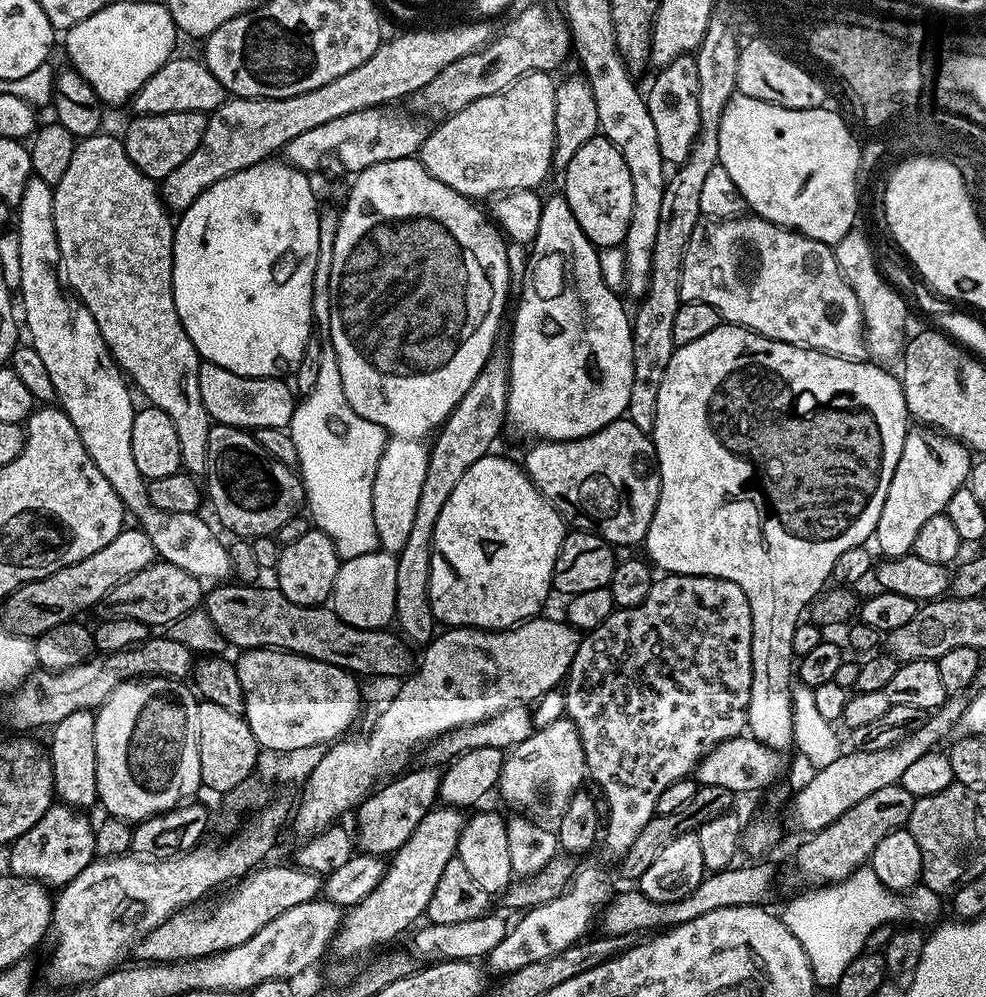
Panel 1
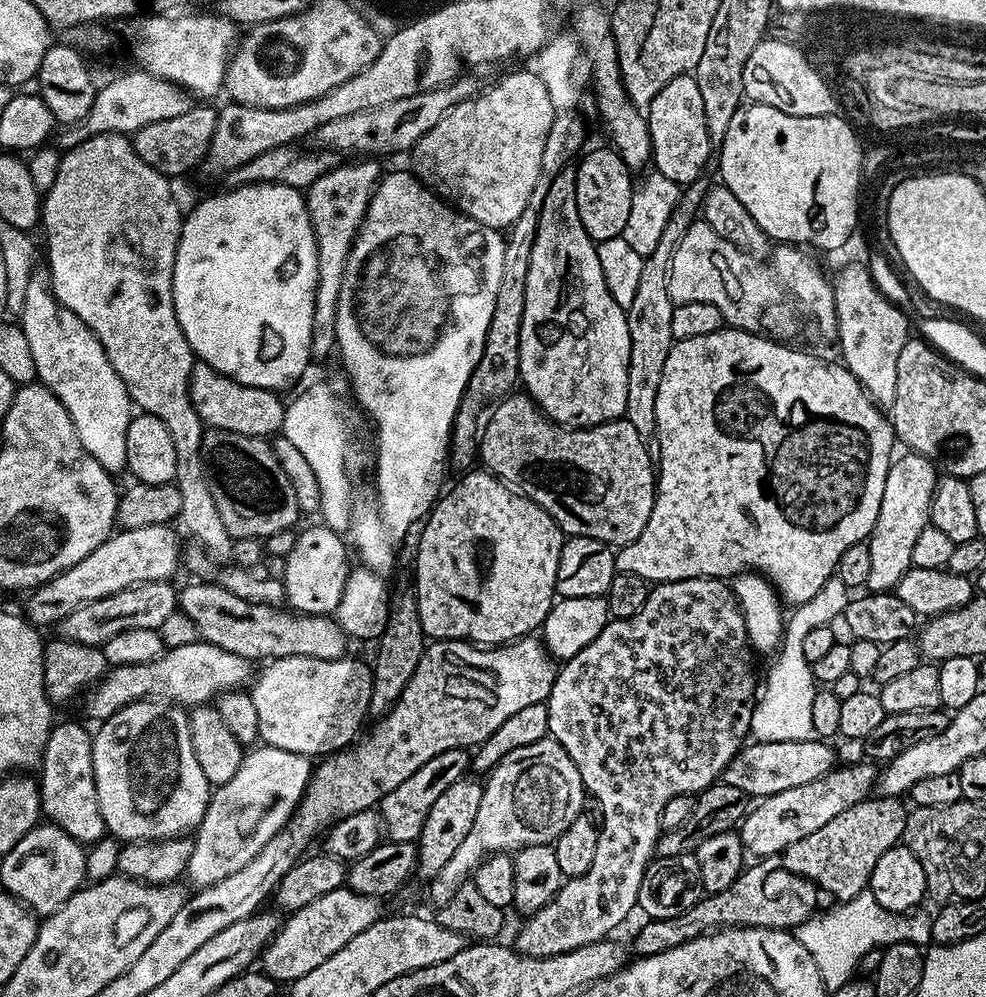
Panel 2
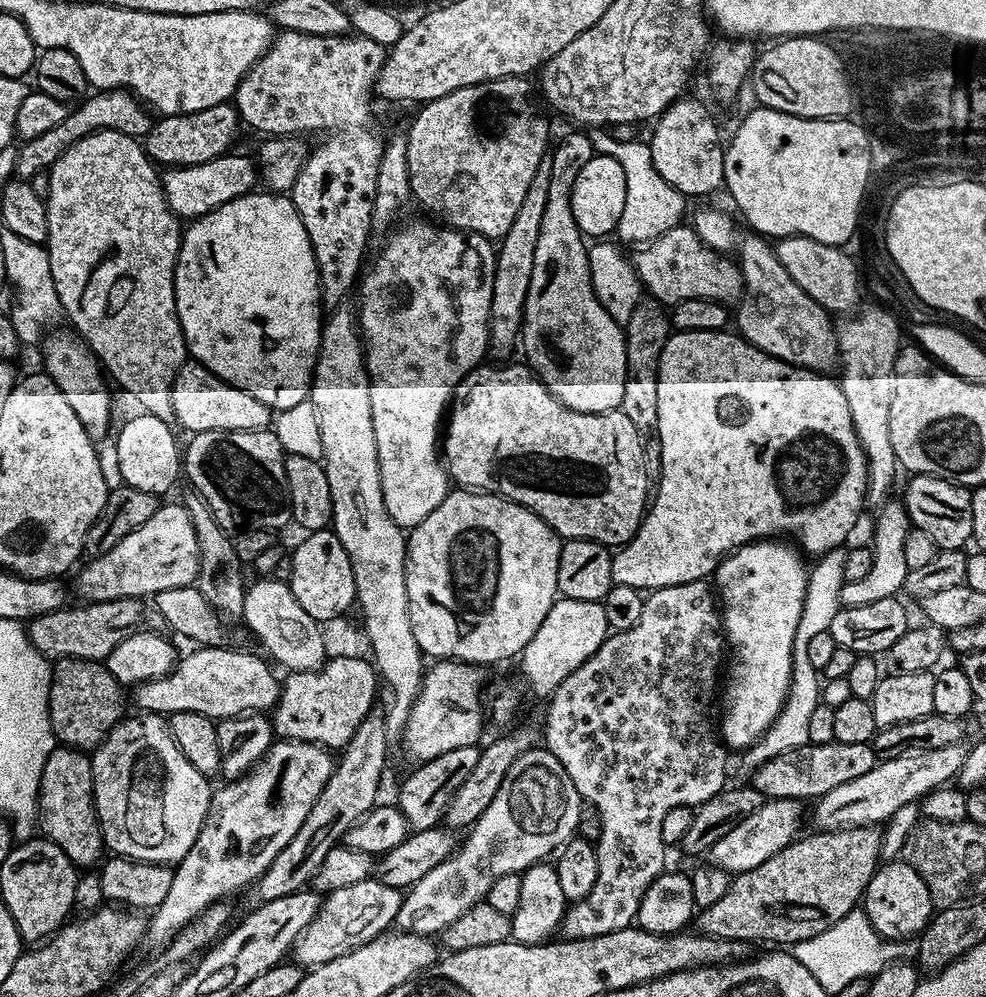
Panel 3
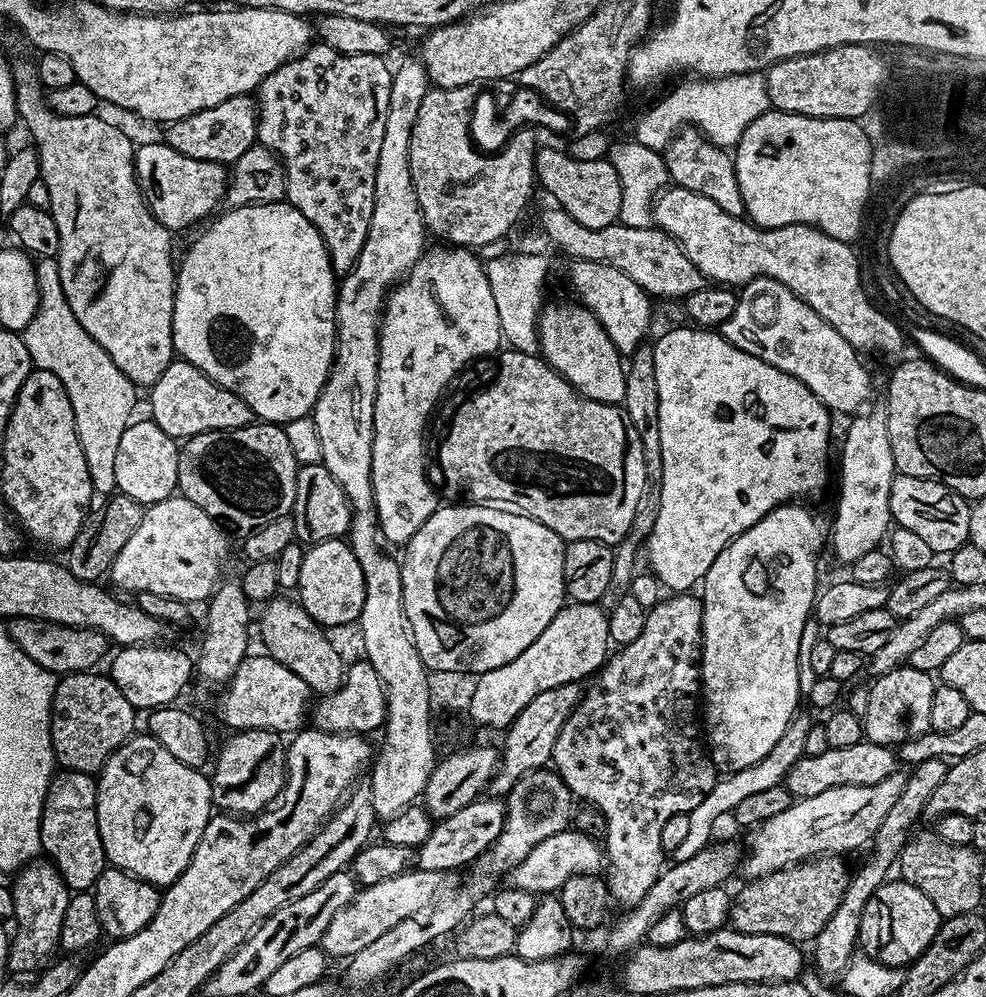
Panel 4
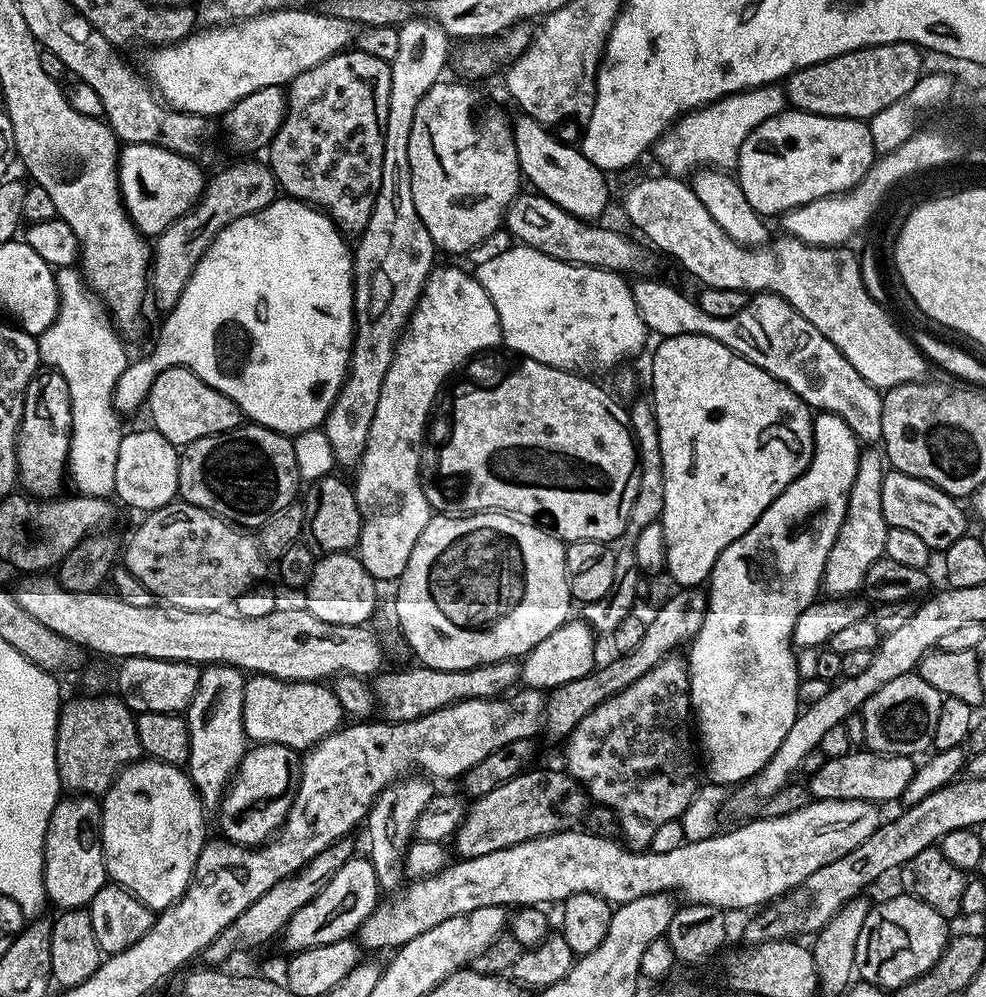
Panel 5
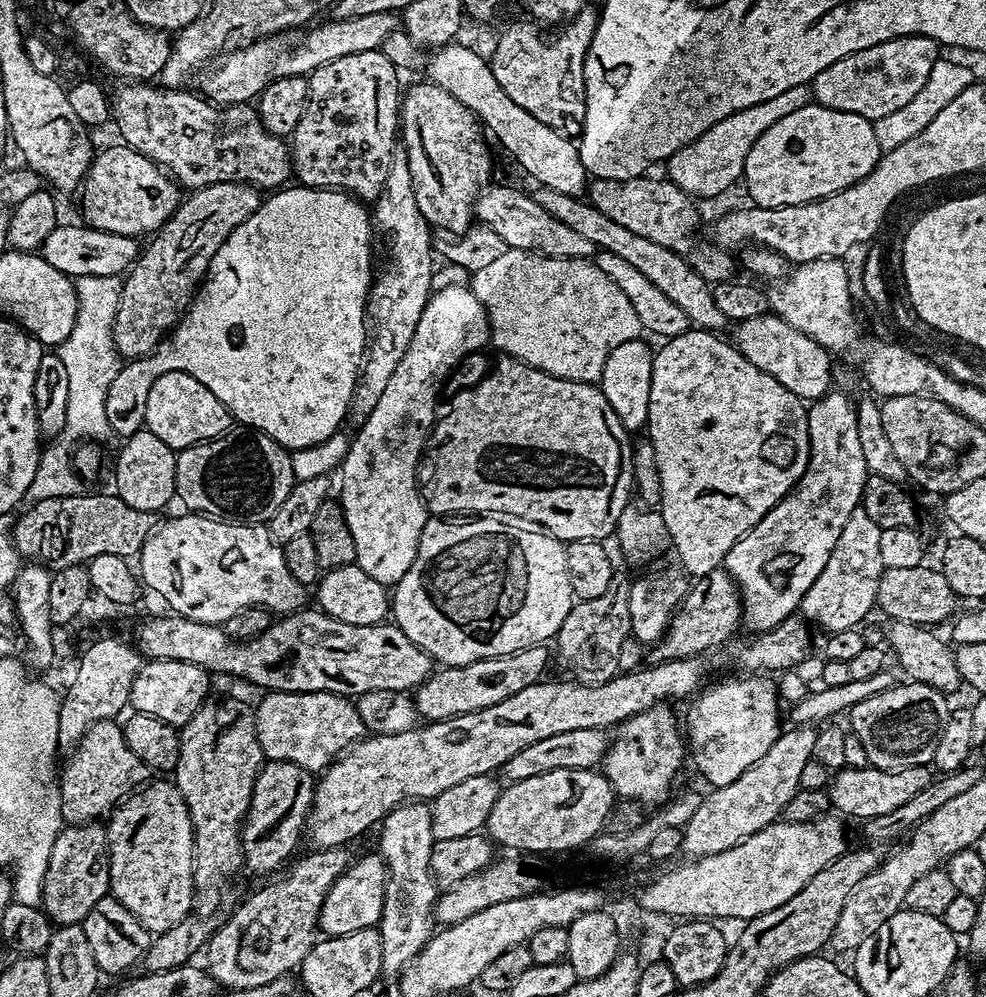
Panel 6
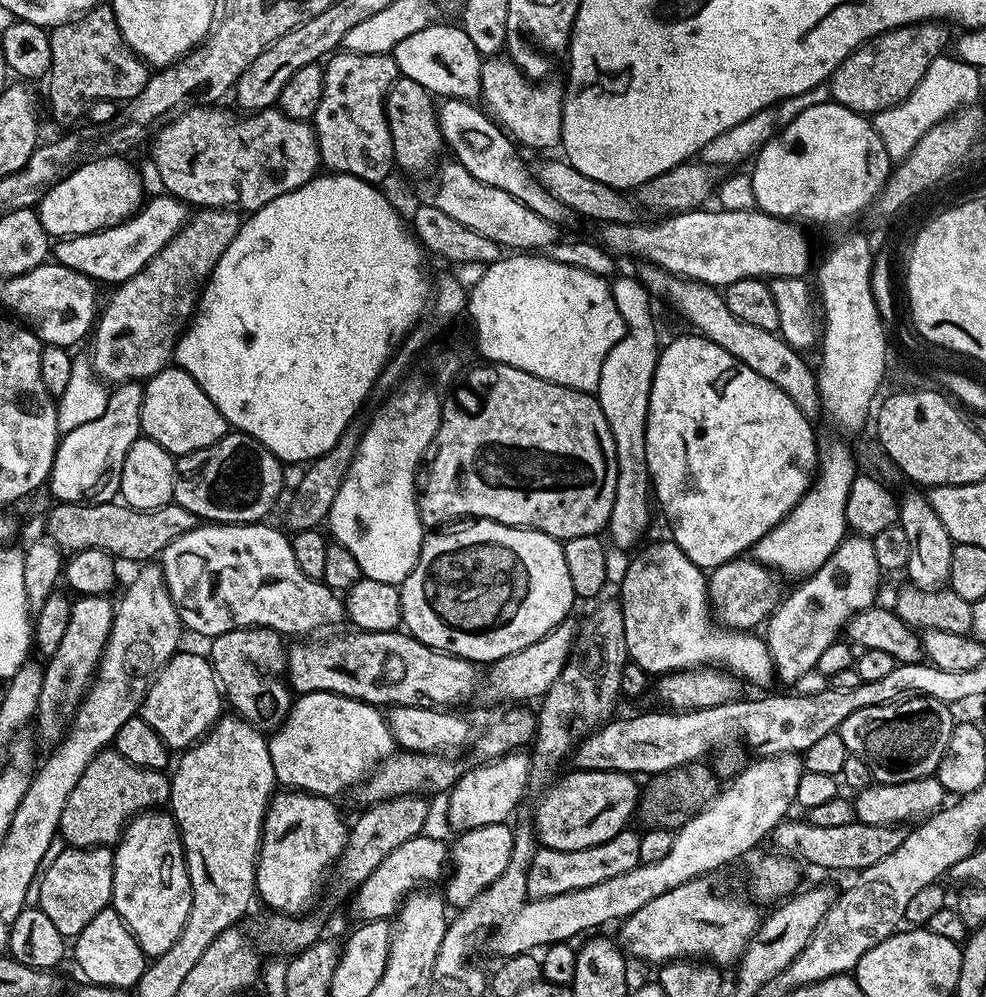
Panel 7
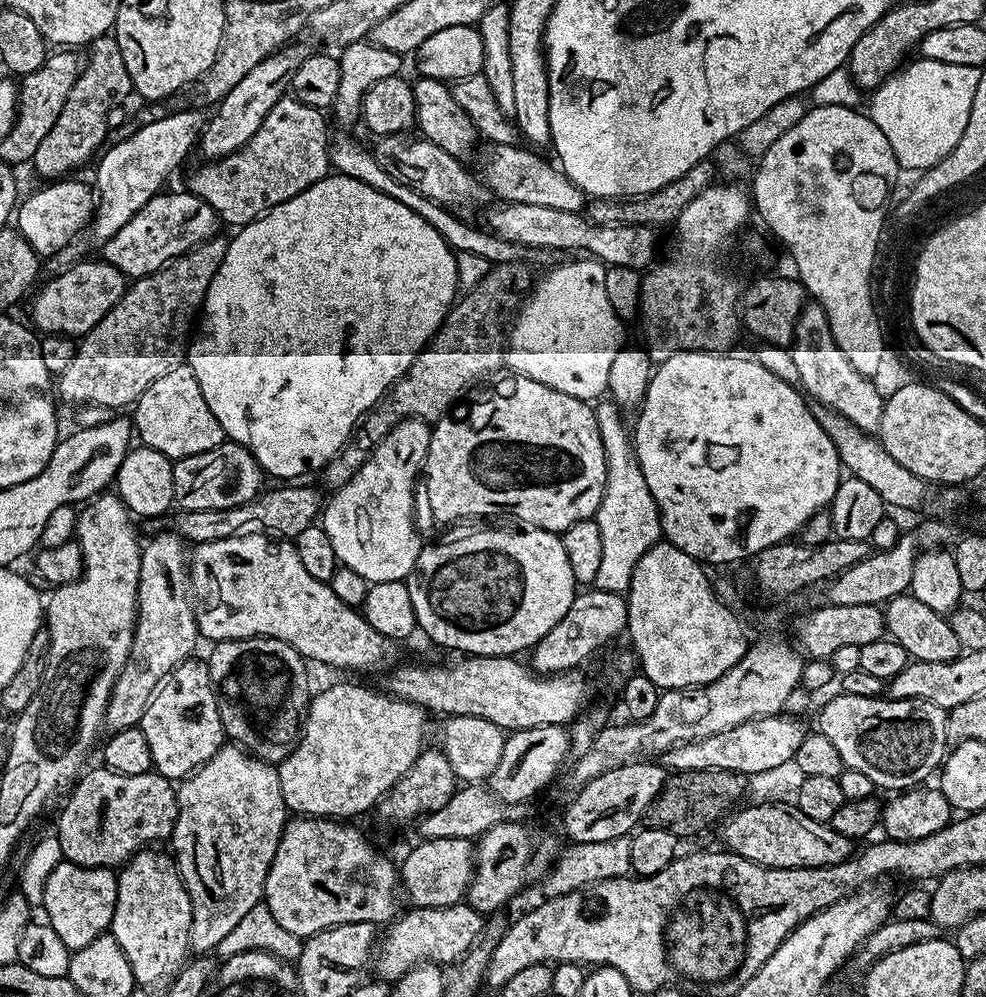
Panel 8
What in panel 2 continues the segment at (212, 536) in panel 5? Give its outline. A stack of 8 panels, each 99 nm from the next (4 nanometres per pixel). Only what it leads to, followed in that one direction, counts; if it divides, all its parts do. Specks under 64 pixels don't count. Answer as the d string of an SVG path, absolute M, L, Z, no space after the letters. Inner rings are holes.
M159 524L125 528L109 536L106 542L102 542L102 546L98 546L98 550L86 554L82 562L70 566L65 572L60 572L27 593L28 623L44 630L47 624L59 625L60 620L66 618L66 614L74 614L78 606L106 598L110 594L118 594L118 590L126 590L142 582L171 581L176 567L179 569L182 564L182 544L176 541L172 530L167 524Z

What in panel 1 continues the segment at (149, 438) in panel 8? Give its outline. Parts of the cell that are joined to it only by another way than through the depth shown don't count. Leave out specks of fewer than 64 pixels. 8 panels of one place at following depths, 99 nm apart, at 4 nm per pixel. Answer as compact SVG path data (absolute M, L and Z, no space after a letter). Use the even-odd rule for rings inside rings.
M207 362L201 363L198 370L198 390L202 394L202 406L206 406L209 420L245 430L287 429L298 403L297 393L287 379L275 376L243 376Z

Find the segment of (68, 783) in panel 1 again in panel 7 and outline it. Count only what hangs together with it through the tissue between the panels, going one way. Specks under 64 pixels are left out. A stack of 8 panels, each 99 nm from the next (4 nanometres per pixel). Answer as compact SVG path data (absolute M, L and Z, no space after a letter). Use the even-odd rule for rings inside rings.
M71 846L57 851L47 861L38 880L40 900L38 907L44 911L46 918L58 926L58 930L66 938L75 938L82 930L86 930L86 922L94 918L103 908L112 903L112 854L113 849L73 848Z

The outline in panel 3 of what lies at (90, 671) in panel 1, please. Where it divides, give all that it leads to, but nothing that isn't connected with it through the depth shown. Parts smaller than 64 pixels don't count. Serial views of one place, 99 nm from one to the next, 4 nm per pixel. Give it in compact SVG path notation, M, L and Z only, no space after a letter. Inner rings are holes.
M197 647L197 652L181 655L168 675L135 685L131 692L133 702L140 707L137 709L144 714L193 712L219 722L229 716L264 714L275 708L282 684L272 673L273 665L263 655L228 647Z

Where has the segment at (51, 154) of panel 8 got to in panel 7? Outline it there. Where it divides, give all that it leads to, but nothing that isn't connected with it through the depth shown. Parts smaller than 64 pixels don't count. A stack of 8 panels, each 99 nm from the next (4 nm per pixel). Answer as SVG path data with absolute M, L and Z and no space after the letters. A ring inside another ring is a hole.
M111 7L92 8L75 22L51 29L52 68L46 77L48 104L56 120L85 115L93 100L133 100L146 86L150 75L145 64L122 38Z

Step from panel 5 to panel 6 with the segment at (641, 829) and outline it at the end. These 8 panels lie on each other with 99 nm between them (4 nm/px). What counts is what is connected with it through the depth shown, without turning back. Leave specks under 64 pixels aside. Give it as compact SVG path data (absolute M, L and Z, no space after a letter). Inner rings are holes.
M661 702L619 724L617 736L609 743L608 753L602 761L604 777L617 797L637 800L645 806L660 806L673 795L672 783L684 760L686 764L686 740L681 725L680 728L676 725L675 714L668 708L671 707Z

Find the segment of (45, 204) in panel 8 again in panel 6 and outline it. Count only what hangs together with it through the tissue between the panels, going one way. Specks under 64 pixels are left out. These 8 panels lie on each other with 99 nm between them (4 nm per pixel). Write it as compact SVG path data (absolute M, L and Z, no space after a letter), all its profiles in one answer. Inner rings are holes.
M123 142L115 143L101 152L99 149L88 167L82 185L84 197L80 200L84 207L83 223L89 228L133 238L155 234L175 214L182 189L164 169L146 158L146 154L138 154L138 150Z

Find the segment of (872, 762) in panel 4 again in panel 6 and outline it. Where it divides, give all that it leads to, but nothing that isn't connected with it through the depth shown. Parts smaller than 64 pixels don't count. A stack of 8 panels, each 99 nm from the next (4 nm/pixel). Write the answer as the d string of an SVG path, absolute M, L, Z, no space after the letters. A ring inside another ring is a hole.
M928 766L901 768L899 772L889 772L887 768L850 768L843 767L831 777L826 789L832 808L841 817L853 816L857 822L873 820L882 814L890 814L890 810L898 810L914 794L926 790L926 786L934 779L934 772Z

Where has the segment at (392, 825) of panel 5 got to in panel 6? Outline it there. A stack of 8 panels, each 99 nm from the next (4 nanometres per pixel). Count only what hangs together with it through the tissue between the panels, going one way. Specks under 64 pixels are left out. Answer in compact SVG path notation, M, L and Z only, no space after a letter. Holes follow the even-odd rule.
M424 802L399 804L393 812L384 817L379 831L378 855L388 867L388 881L378 925L382 938L380 970L385 977L396 978L424 949L437 927L435 910L438 889L430 866L432 847L437 841L432 829L431 807Z

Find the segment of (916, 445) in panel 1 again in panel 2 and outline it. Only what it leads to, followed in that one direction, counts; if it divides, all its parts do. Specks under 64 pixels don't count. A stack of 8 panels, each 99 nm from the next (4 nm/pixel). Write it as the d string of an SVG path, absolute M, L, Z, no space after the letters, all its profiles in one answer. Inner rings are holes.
M909 451L908 456L897 455L886 474L886 486L882 490L882 502L878 506L878 518L866 543L870 550L870 578L868 592L887 592L912 567L914 541L924 528L929 527L932 515L932 495L936 493L938 468L925 456Z

